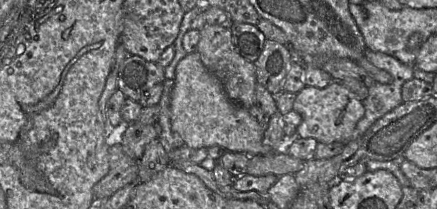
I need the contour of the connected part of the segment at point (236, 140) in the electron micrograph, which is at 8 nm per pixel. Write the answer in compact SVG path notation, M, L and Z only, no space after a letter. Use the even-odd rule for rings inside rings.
M197 52L189 53L177 64L170 101L171 128L189 148L208 148L214 145L226 151L249 156L279 153L263 144L265 128L250 115L249 110L232 102L221 82L210 73Z

